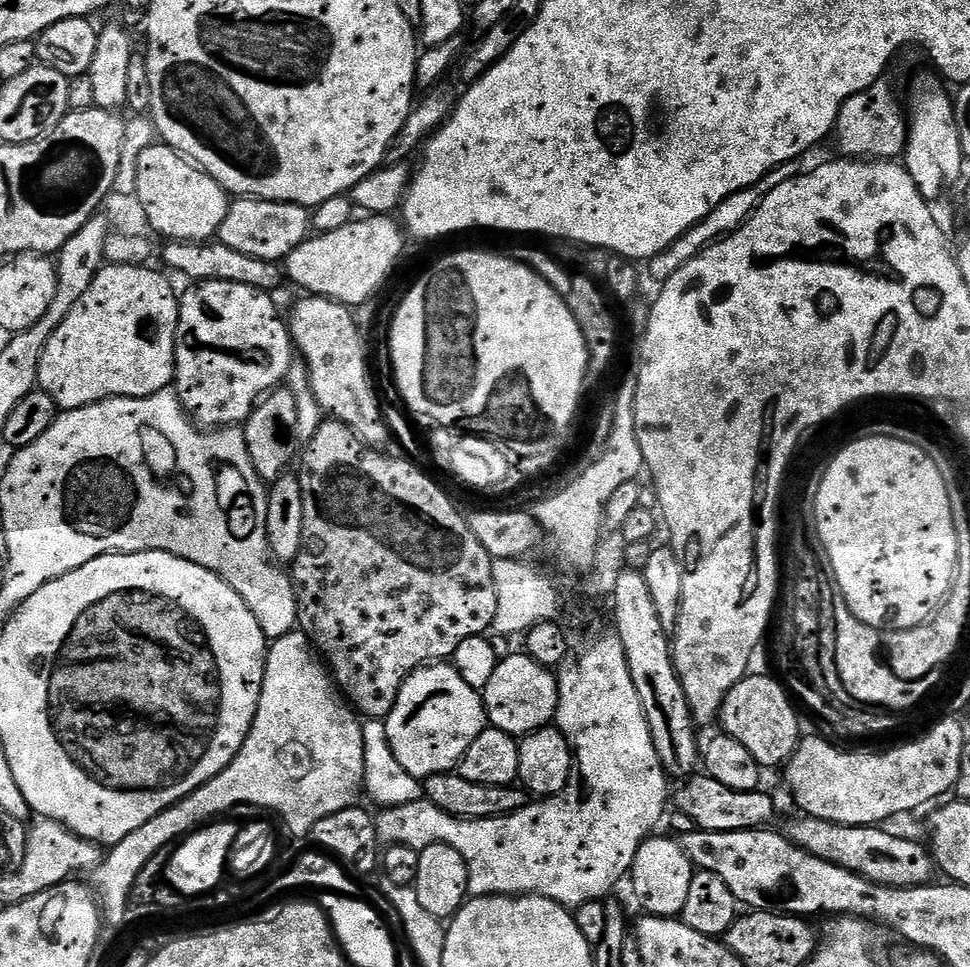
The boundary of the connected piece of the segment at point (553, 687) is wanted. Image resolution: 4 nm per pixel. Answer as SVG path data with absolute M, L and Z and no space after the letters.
M527 654L508 656L499 661L490 677L490 682L482 689L484 715L493 728L517 738L549 727L556 719L556 707L560 697L560 685L553 669L544 668Z

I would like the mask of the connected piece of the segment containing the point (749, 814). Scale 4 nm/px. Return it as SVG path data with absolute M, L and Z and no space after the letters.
M693 774L681 784L684 785L674 792L675 811L686 814L686 818L694 818L699 831L751 832L771 825L768 823L776 816L776 804L764 790L730 790L730 786L722 786L722 782L706 774Z

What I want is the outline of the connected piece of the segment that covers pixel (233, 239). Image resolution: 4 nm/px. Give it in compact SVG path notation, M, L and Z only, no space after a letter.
M236 198L229 203L228 213L218 233L219 243L273 262L283 261L300 243L310 236L310 212L301 204L287 204L277 200Z

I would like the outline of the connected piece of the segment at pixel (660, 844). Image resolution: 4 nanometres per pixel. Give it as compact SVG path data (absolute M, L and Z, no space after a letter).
M649 835L642 842L638 854L632 863L630 881L632 892L640 899L643 911L650 916L679 917L686 906L686 897L690 890L690 878L694 871L692 859L684 853L679 839L668 836Z

